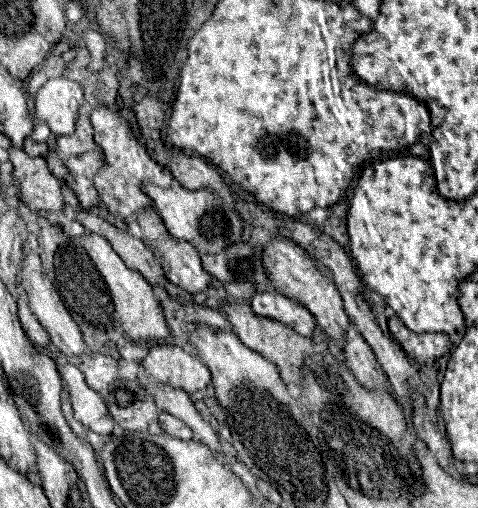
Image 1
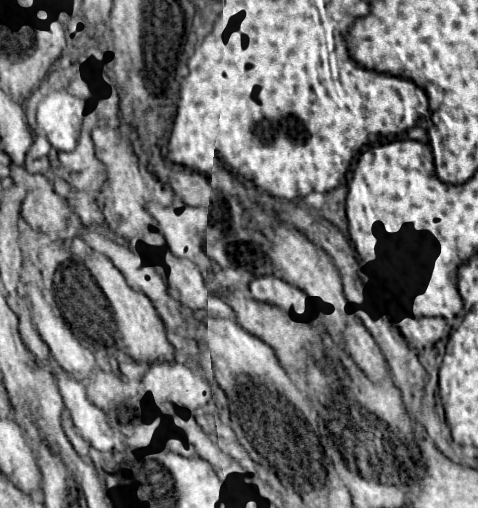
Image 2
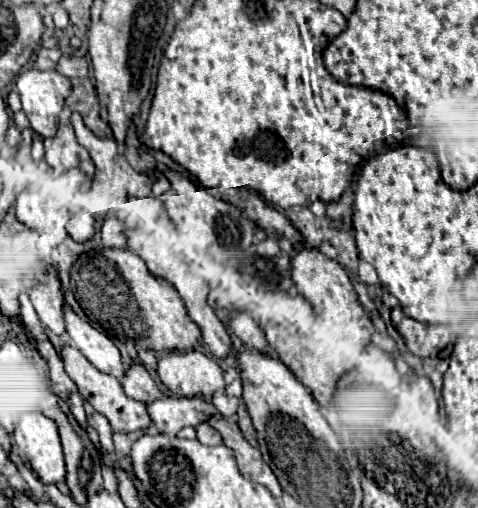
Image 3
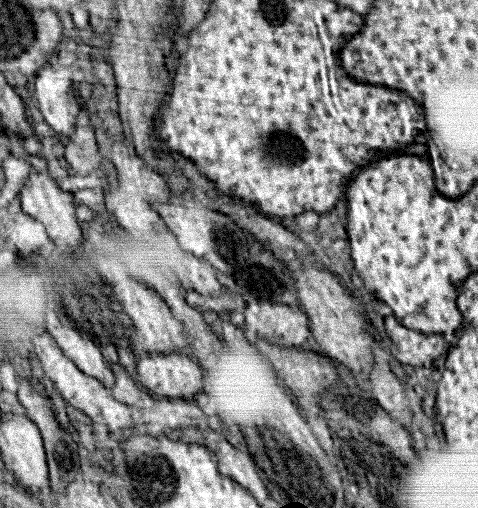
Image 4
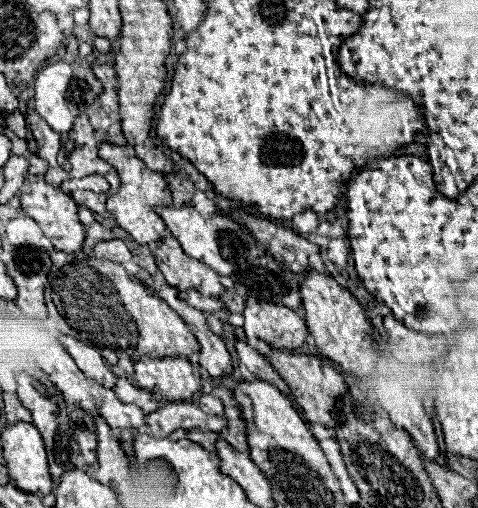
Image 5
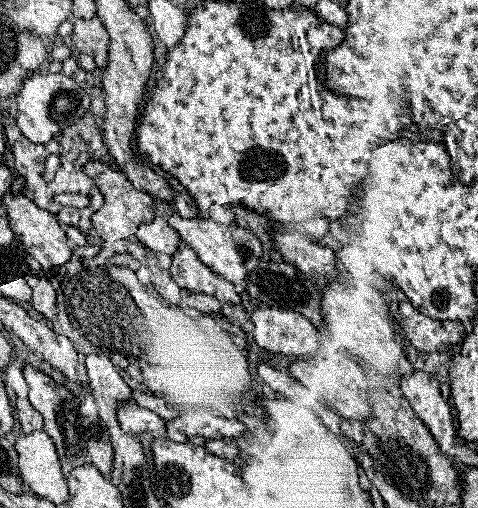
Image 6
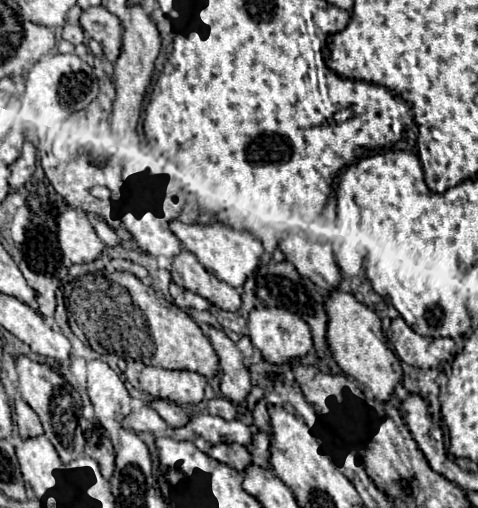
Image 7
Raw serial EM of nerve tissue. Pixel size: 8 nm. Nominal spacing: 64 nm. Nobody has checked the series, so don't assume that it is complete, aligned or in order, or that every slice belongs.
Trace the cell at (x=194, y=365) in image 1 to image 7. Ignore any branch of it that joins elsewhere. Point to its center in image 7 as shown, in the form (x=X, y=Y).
(x=185, y=387)

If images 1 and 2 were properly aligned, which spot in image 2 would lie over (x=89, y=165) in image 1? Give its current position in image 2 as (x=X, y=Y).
(x=90, y=181)

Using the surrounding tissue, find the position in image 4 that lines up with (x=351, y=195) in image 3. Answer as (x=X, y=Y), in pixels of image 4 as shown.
(x=345, y=204)

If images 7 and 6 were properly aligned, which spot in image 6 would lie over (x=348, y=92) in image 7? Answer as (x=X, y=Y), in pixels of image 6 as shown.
(x=341, y=109)

